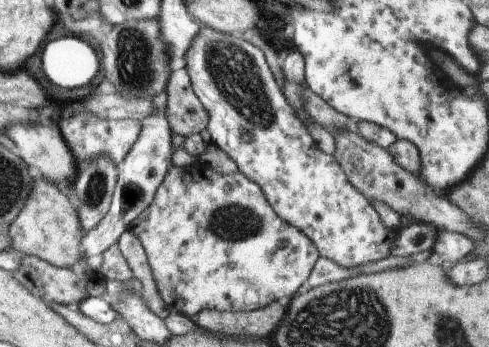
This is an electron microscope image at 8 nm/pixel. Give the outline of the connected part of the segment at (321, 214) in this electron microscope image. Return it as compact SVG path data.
M204 26L198 30L194 44L186 52L184 68L208 112L207 130L212 142L236 163L239 171L256 182L268 199L274 212L305 234L318 249L319 256L327 258L346 270L390 256L394 246L394 228L384 226L369 200L348 180L333 155L324 153L314 142L310 132L284 98L273 62L262 49L242 36L222 33Z

